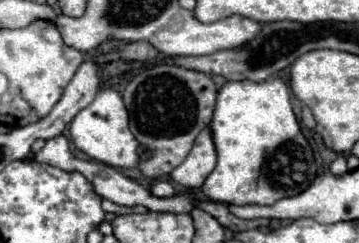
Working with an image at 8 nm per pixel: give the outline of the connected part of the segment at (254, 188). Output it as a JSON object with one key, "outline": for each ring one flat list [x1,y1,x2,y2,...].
{"outline":[[272,78,266,82,250,82,250,80,226,82,218,90,210,130,218,152,218,162,216,168,208,174,206,182,202,184,202,192,212,202,238,204,238,206,246,206,246,204,270,206,280,198,288,198,304,192,316,178,316,162,312,148,304,138,298,120,292,112,288,86,280,78]]}

